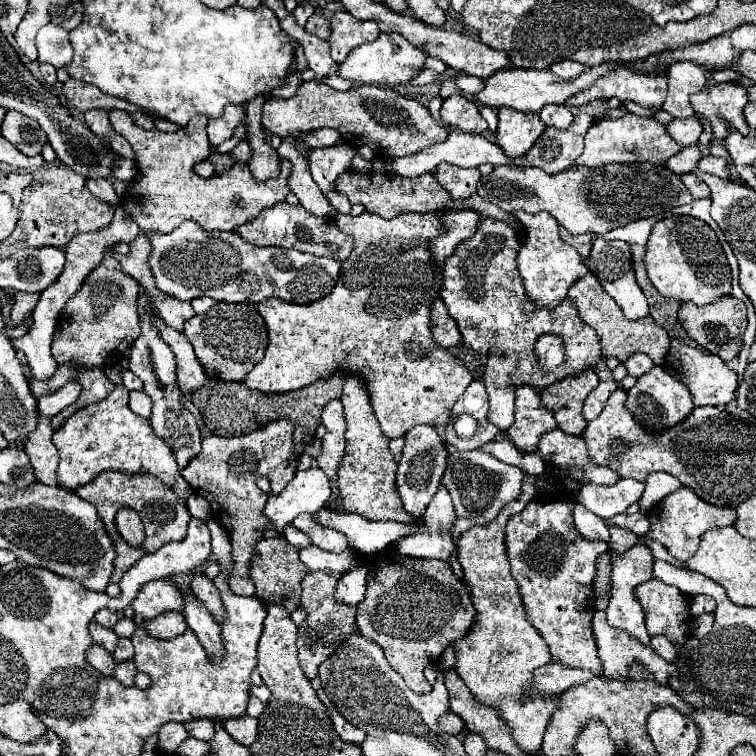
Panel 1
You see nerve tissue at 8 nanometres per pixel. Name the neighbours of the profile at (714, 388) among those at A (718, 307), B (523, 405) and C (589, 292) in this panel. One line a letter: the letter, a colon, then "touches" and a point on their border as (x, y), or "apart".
A: touches (712, 353)
B: apart
C: touches (668, 351)

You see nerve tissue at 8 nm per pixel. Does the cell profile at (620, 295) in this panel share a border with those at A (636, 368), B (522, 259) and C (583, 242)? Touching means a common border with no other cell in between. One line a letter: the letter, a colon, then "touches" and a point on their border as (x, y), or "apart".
A: apart
B: touches (587, 266)
C: touches (591, 247)

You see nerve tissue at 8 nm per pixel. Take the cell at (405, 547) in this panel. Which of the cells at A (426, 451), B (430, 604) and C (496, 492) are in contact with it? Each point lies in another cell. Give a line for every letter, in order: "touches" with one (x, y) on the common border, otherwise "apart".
A: touches (425, 508)
B: touches (416, 557)
C: touches (451, 528)

